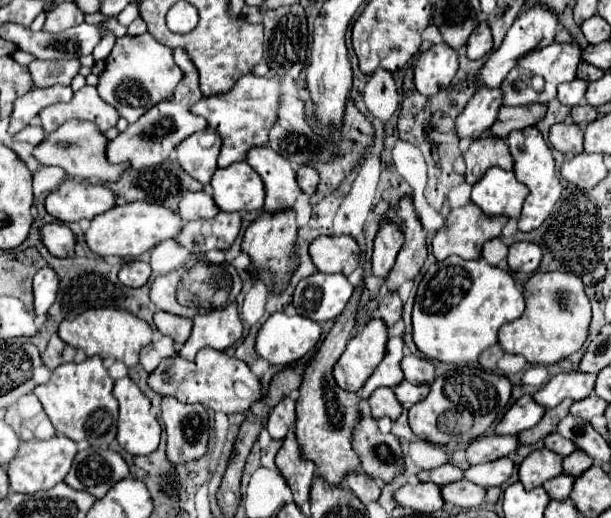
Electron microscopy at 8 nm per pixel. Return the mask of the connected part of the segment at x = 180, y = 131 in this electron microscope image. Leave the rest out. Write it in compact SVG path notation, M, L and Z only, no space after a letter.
M181 47L175 49L175 63L183 71L183 79L177 83L173 97L159 101L155 107L151 107L139 121L131 123L123 133L119 133L115 139L111 139L105 147L105 157L109 163L129 163L131 169L143 169L163 163L167 155L189 135L207 129L207 123L203 119L189 113L189 107L201 99L199 83L197 83L197 69L193 61L189 59L187 51Z

